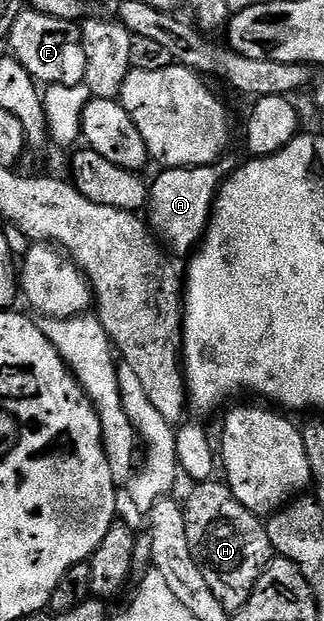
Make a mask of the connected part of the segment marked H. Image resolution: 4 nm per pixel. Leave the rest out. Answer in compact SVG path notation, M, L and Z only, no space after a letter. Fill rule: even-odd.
M221 479L203 480L193 487L190 497L184 500L184 520L192 558L202 568L212 594L218 596L222 604L244 605L272 559L265 523L249 512L232 494L229 484Z

